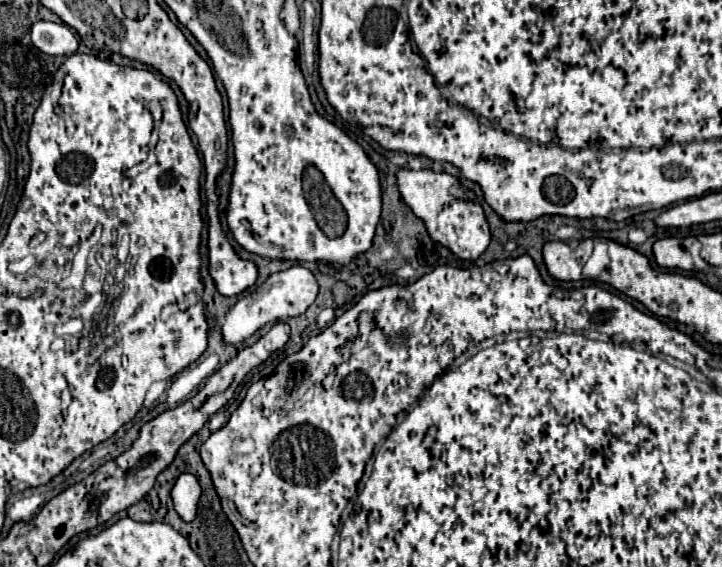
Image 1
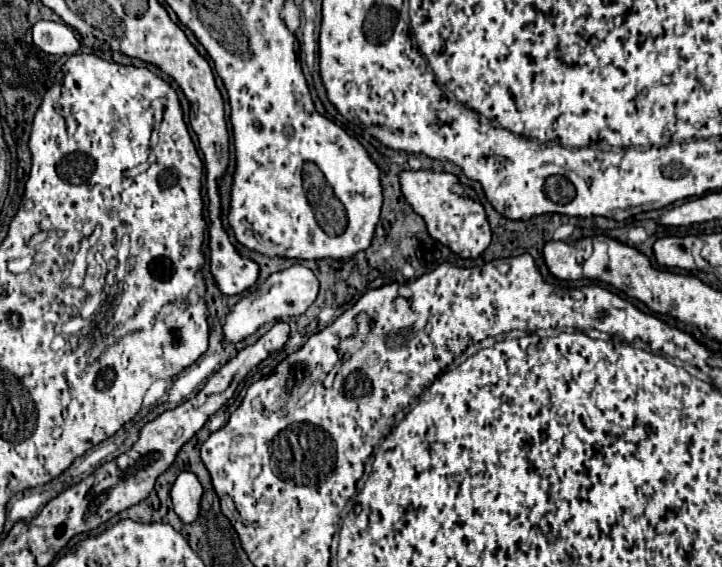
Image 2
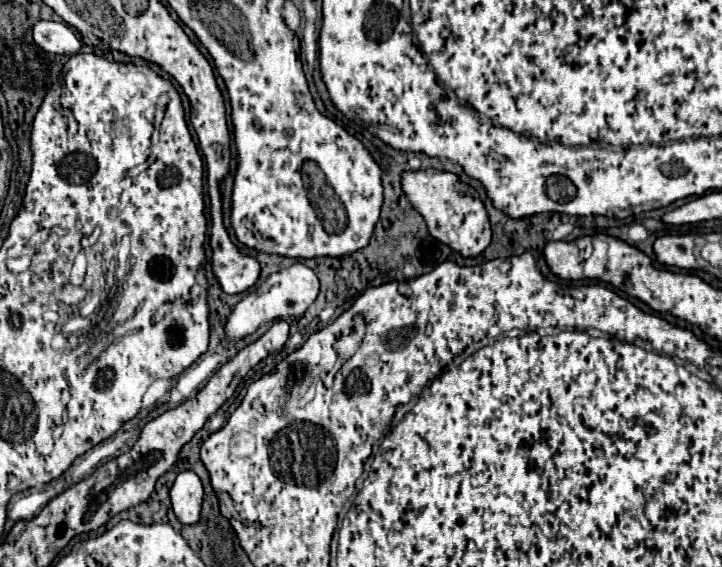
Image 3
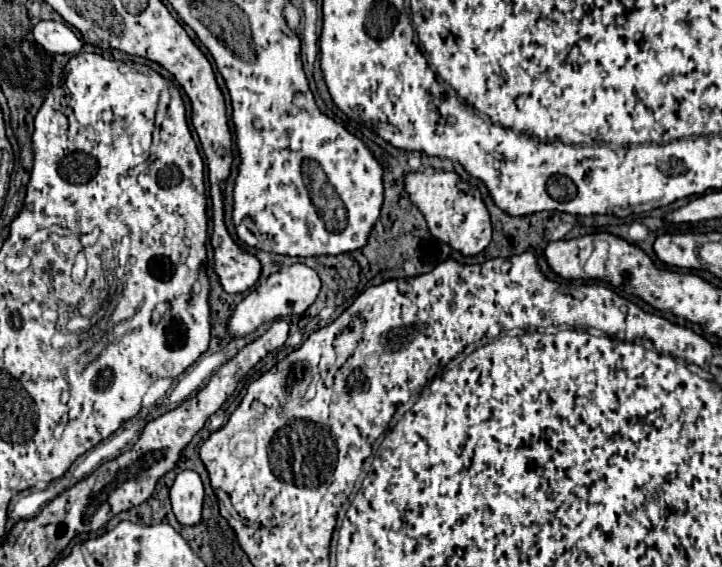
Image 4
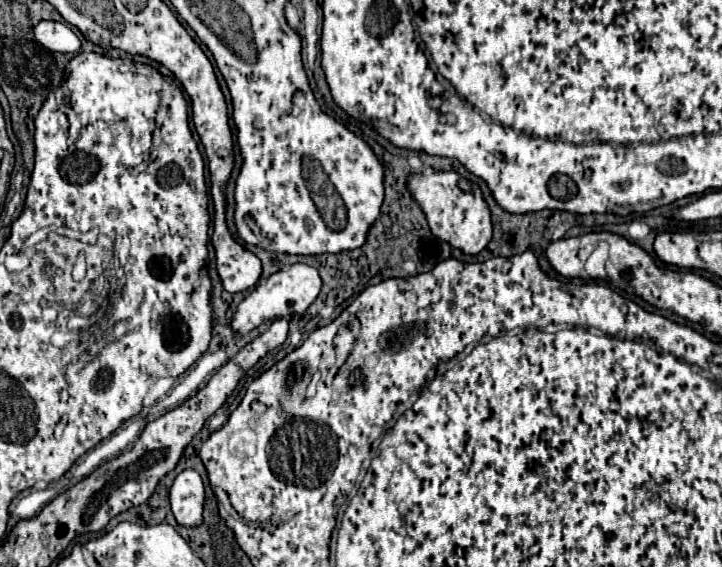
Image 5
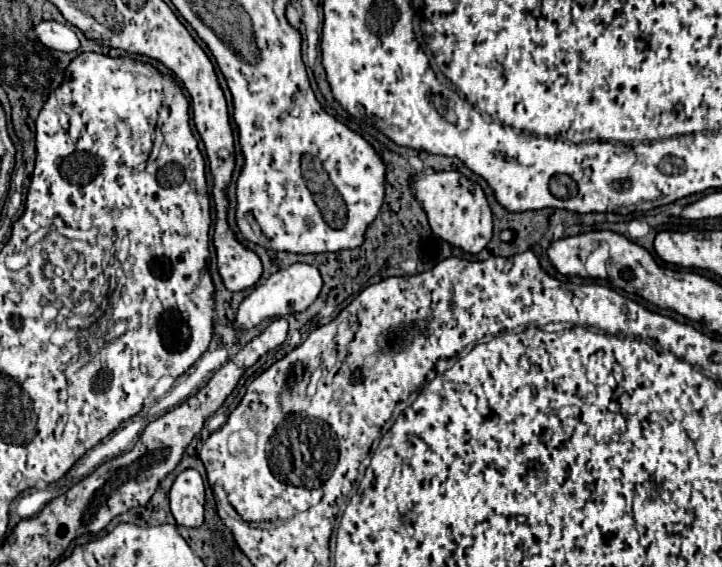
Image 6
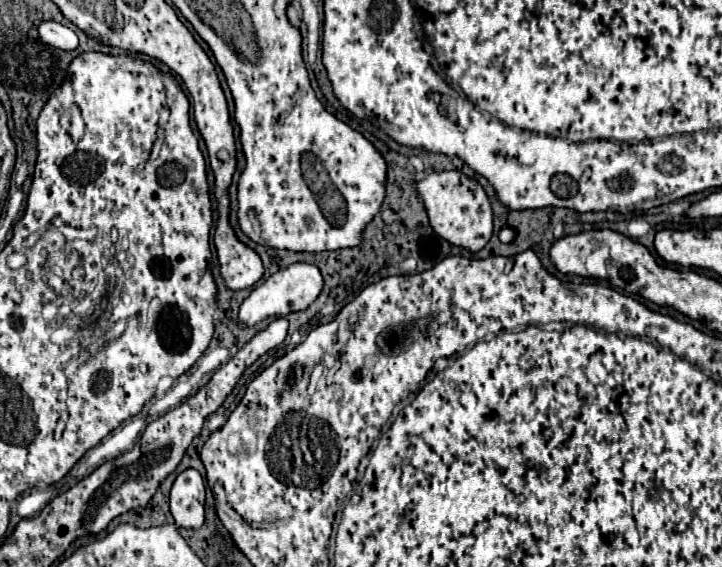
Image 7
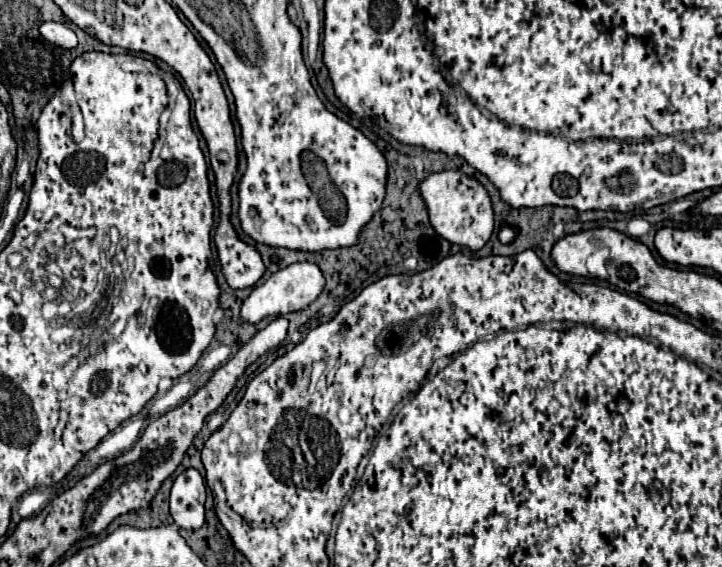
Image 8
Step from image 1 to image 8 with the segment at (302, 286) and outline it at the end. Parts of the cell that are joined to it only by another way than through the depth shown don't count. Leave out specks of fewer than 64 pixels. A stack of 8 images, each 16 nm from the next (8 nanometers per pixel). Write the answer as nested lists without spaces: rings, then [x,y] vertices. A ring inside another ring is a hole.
[[[294,262],[294,264],[274,272],[260,286],[256,286],[252,290],[252,294],[244,300],[240,314],[250,324],[256,324],[266,316],[286,316],[288,312],[296,312],[296,310],[302,310],[304,306],[312,304],[320,296],[320,292],[324,290],[324,284],[326,284],[326,278],[324,278],[322,270],[318,268],[318,264]]]

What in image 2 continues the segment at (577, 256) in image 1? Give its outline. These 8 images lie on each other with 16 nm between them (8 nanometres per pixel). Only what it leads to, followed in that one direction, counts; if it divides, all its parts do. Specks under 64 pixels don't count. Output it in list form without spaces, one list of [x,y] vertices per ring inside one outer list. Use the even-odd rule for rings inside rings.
[[[580,238],[574,244],[546,242],[544,260],[550,272],[560,280],[580,280],[582,264],[592,252],[592,238]]]

